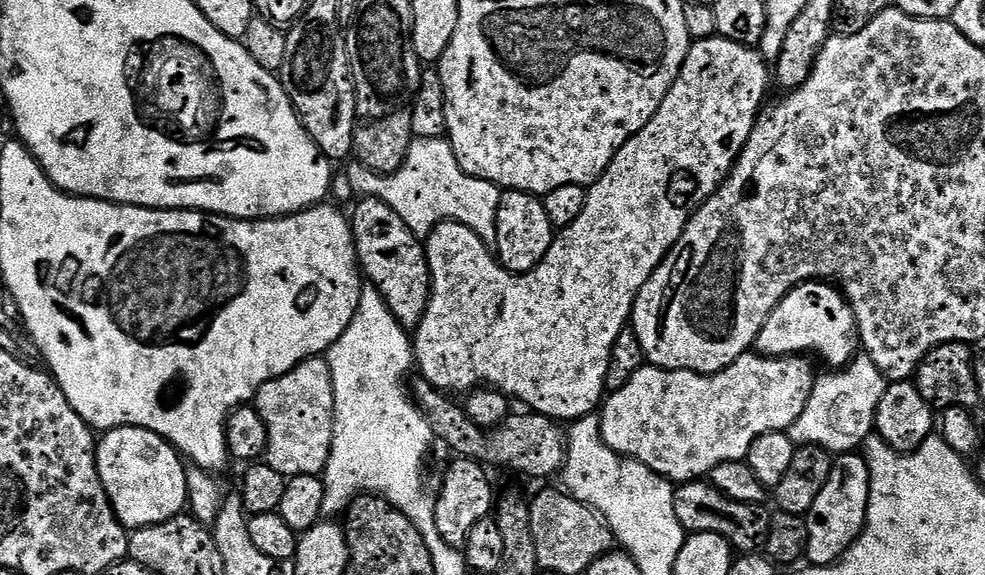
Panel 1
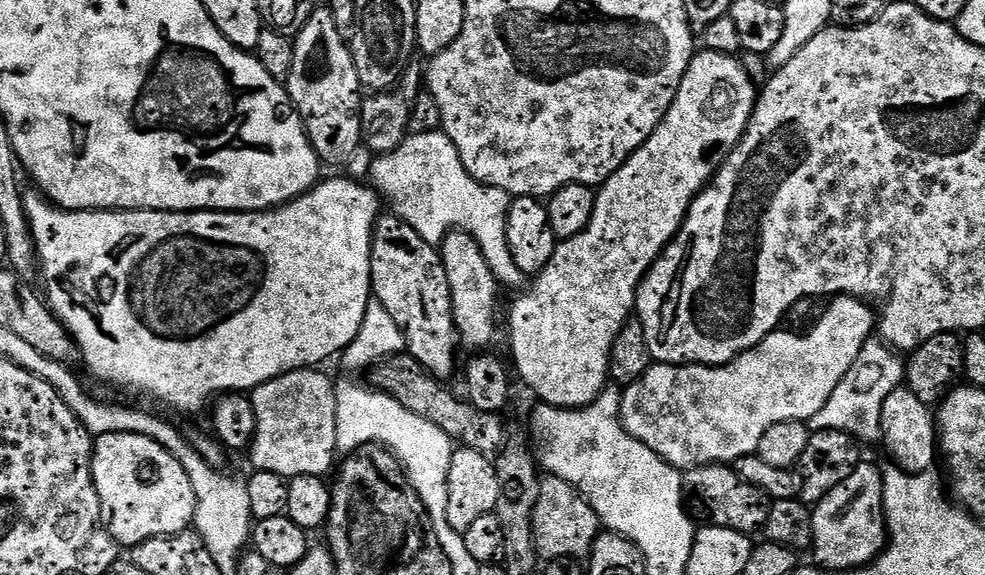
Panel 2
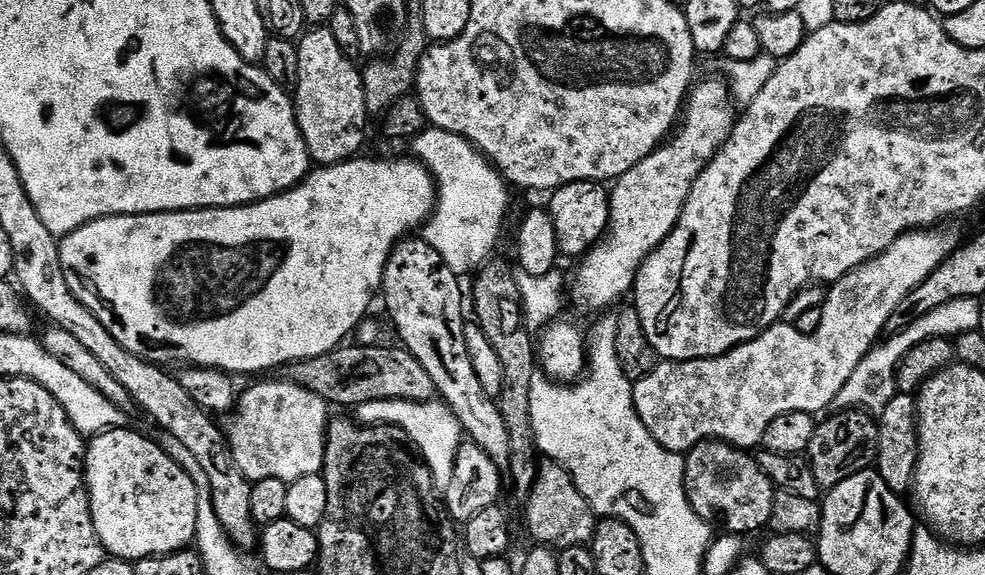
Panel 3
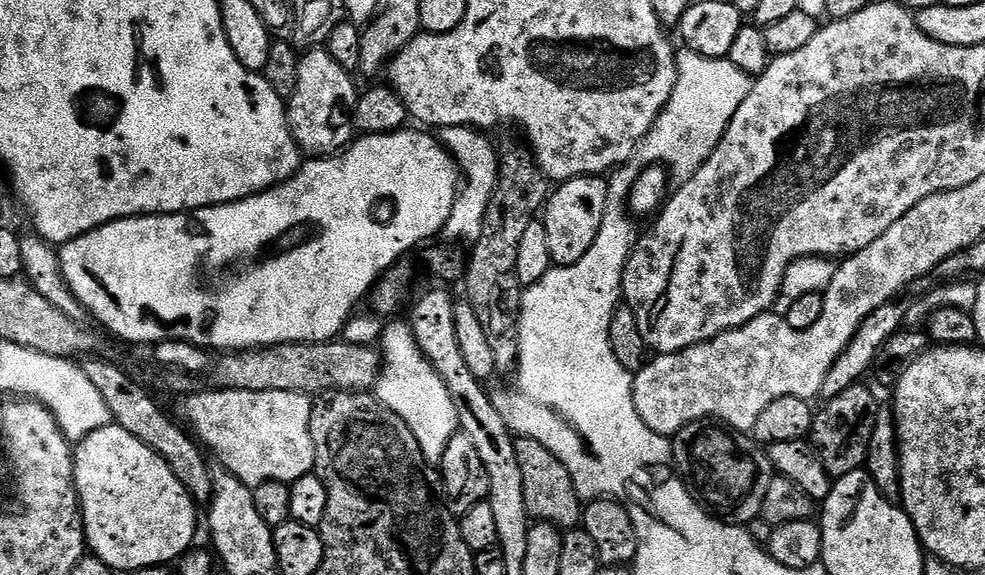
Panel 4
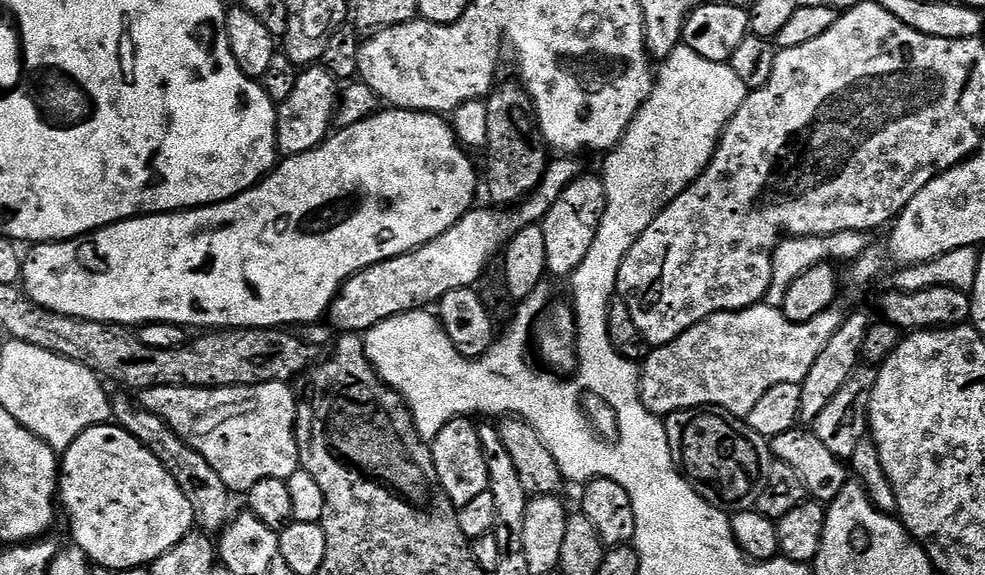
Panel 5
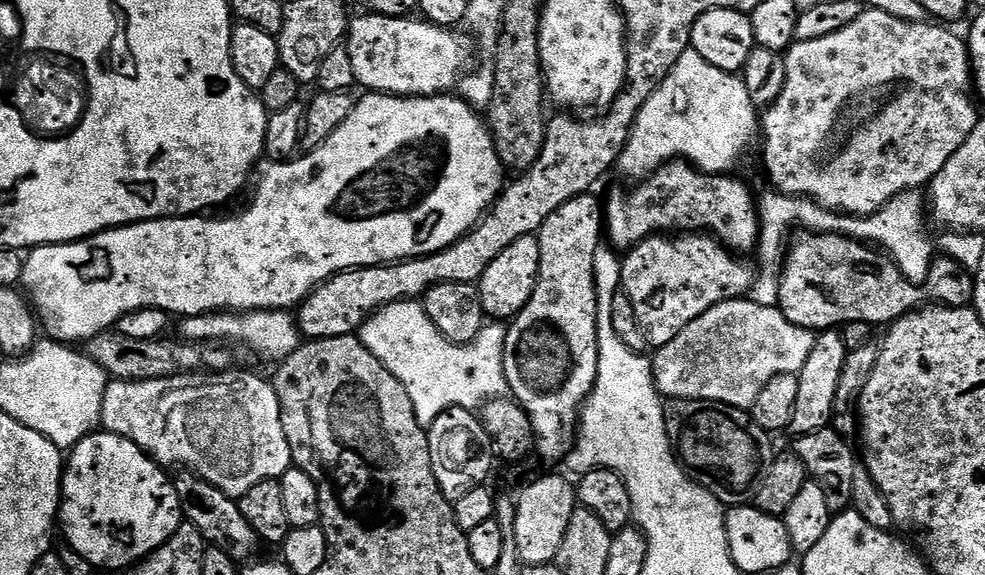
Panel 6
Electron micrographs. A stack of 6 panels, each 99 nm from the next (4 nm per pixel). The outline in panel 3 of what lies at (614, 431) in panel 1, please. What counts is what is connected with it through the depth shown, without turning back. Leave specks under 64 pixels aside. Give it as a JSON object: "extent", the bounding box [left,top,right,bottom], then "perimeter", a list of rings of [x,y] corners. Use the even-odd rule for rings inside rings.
{"extent":[632,230,954,454],"perimeter":[[[913,230],[902,234],[884,252],[837,280],[827,289],[828,297],[820,308],[820,325],[813,332],[799,332],[791,323],[777,322],[752,340],[720,356],[657,363],[653,372],[633,383],[632,397],[638,418],[642,418],[646,430],[661,448],[684,454],[695,444],[709,438],[723,440],[736,448],[752,450],[760,444],[761,434],[774,418],[790,412],[820,414],[831,409],[835,396],[855,367],[881,339],[880,330],[888,319],[898,312],[906,297],[952,253],[954,241],[946,233],[936,231],[940,230]]]}

